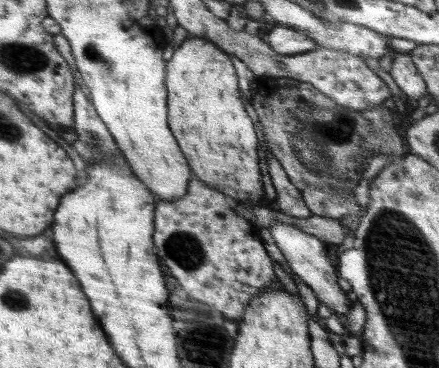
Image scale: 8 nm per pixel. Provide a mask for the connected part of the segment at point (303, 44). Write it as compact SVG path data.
M276 25L268 35L267 43L278 54L302 54L319 47L318 43L315 43L315 40L309 36L287 26Z

